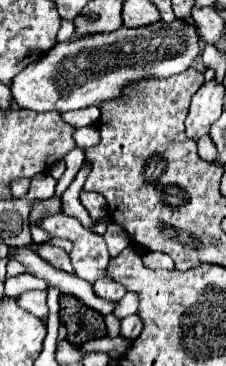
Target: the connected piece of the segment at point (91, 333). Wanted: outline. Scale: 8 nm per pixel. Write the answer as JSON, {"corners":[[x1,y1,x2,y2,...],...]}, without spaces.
{"corners":[[70,294,60,296,60,322,66,326,66,340,72,346,78,346,86,340,106,336,106,326,102,314,88,308,82,300]]}

